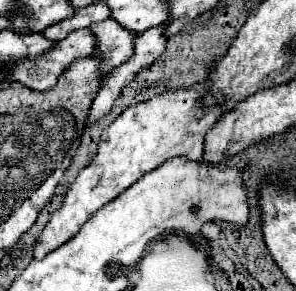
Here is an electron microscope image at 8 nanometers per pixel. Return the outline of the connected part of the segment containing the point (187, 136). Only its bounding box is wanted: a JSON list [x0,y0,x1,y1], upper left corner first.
[33,90,223,260]

